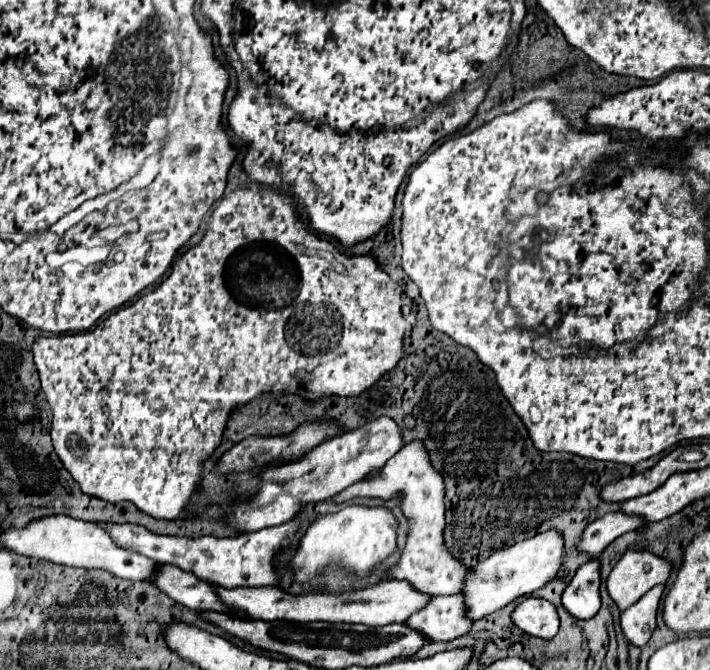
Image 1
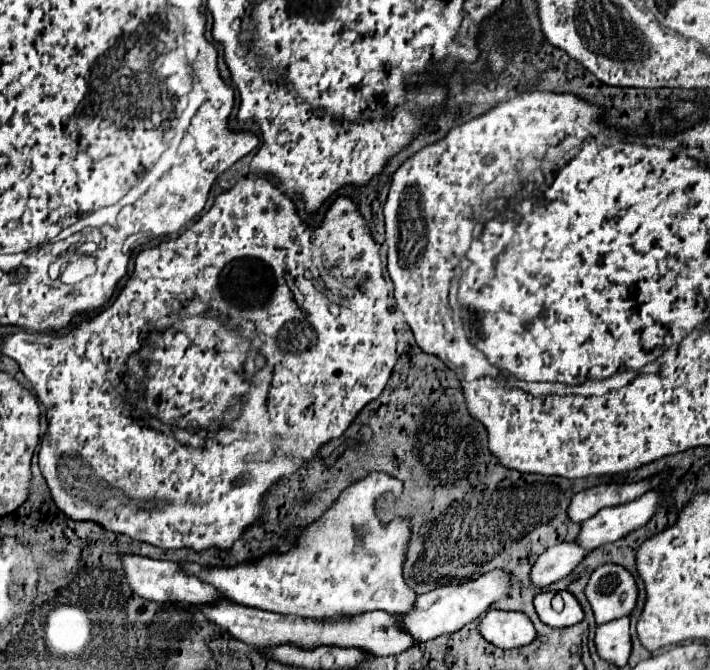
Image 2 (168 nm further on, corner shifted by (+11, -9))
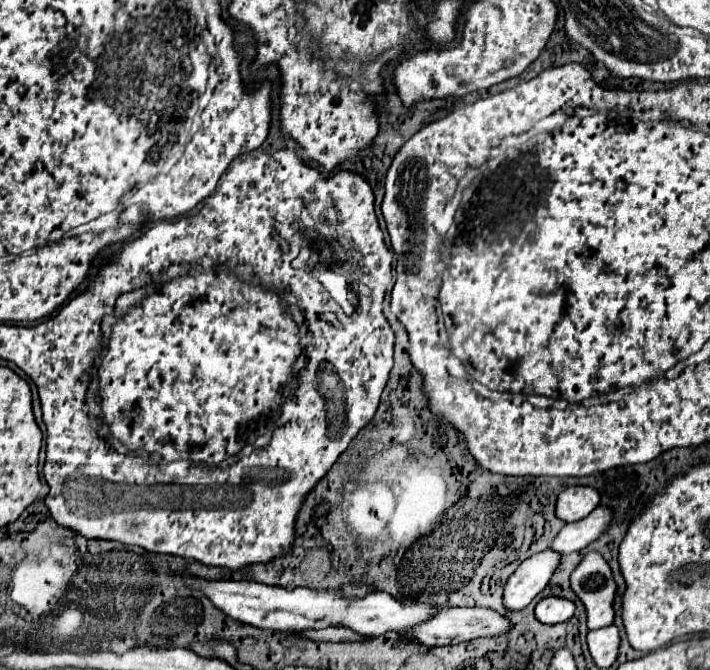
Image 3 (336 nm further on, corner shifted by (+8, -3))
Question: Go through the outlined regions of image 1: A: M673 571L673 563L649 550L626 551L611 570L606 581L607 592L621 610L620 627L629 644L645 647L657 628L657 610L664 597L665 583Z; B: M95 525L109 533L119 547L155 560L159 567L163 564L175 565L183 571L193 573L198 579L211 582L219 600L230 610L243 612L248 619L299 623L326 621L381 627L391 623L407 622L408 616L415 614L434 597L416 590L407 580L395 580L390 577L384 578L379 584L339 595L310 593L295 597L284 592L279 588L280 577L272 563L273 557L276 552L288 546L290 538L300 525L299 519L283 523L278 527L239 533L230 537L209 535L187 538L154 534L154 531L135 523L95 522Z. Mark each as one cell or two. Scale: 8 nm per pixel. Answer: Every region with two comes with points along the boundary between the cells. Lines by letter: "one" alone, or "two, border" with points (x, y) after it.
A: two, border (664, 584), (662, 582), (655, 584), (621, 612)
B: two, border (213, 585), (219, 584), (224, 588), (278, 585)

